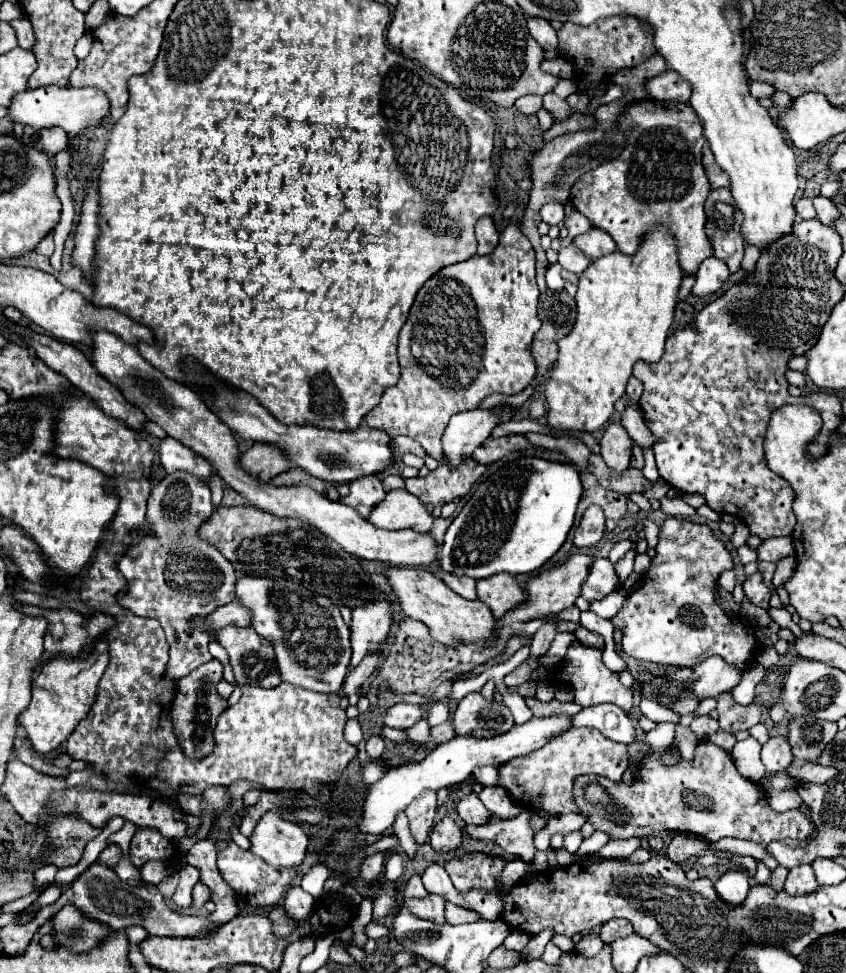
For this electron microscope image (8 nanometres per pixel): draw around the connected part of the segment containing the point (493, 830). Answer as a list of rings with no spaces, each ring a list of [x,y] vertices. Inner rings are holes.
[[[521,811],[509,821],[493,821],[489,825],[465,825],[465,833],[477,841],[493,841],[503,847],[509,855],[527,863],[527,873],[535,873],[535,831],[529,825],[531,813]]]

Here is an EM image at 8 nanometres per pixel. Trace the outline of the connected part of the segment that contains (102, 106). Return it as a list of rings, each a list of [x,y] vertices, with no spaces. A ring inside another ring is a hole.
[[[45,85],[39,89],[27,89],[15,97],[9,107],[9,117],[15,123],[31,125],[31,127],[63,127],[69,137],[79,135],[87,127],[99,127],[103,117],[109,115],[109,99],[97,87],[59,87],[59,85]]]

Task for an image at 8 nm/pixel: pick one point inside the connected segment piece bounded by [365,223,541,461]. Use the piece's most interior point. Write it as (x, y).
(468, 334)

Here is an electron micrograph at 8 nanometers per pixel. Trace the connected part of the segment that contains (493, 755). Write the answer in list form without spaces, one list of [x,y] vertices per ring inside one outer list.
[[[551,715],[551,717],[533,717],[531,721],[523,723],[523,725],[515,725],[511,731],[499,735],[499,737],[491,737],[491,739],[479,739],[479,737],[455,737],[449,743],[437,745],[423,763],[409,763],[403,765],[399,769],[391,769],[385,773],[385,777],[381,777],[377,783],[371,785],[367,801],[363,805],[363,815],[359,819],[359,825],[347,831],[339,833],[339,839],[333,843],[333,847],[337,851],[349,851],[351,847],[355,847],[357,843],[363,843],[363,835],[381,835],[387,827],[393,825],[395,817],[399,811],[405,811],[405,807],[423,791],[423,789],[445,789],[447,785],[453,783],[461,783],[465,781],[471,771],[475,767],[483,767],[483,765],[491,765],[491,767],[499,767],[503,765],[503,761],[511,761],[513,757],[521,757],[521,755],[529,755],[537,749],[541,749],[549,739],[565,733],[567,729],[571,729],[573,719],[571,715]]]

